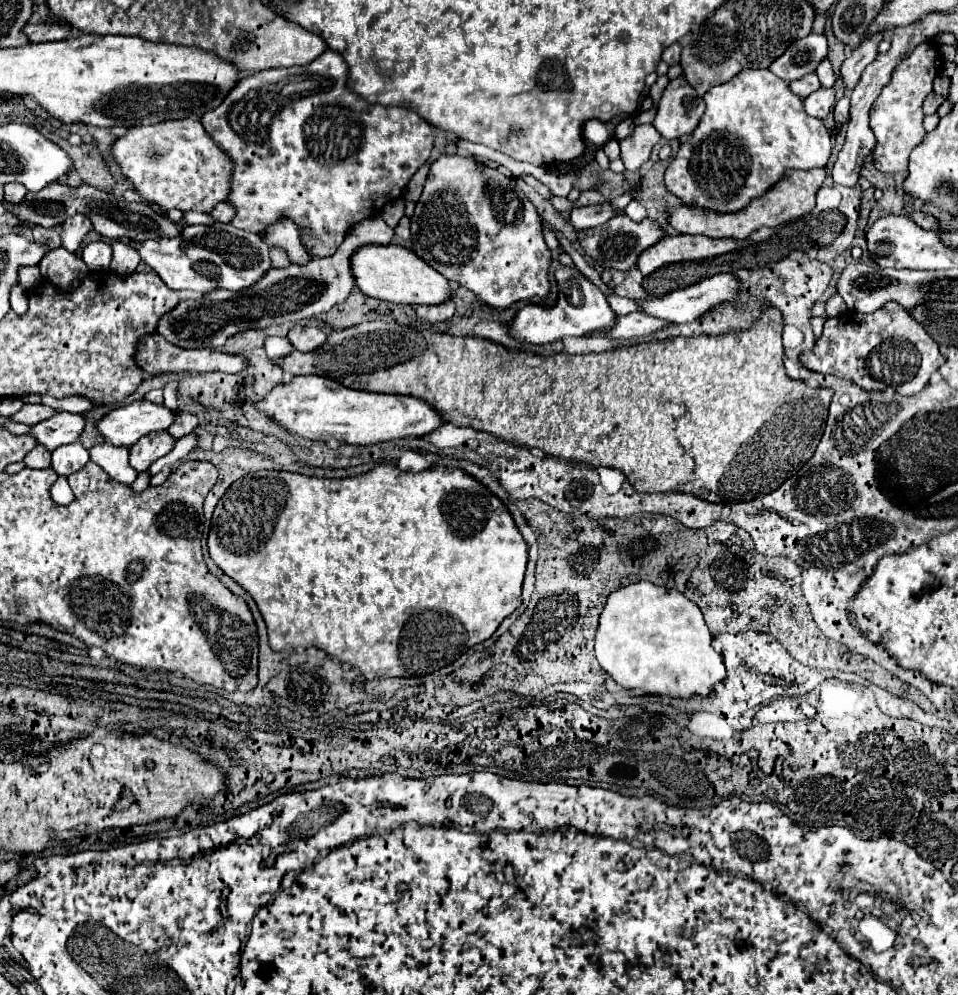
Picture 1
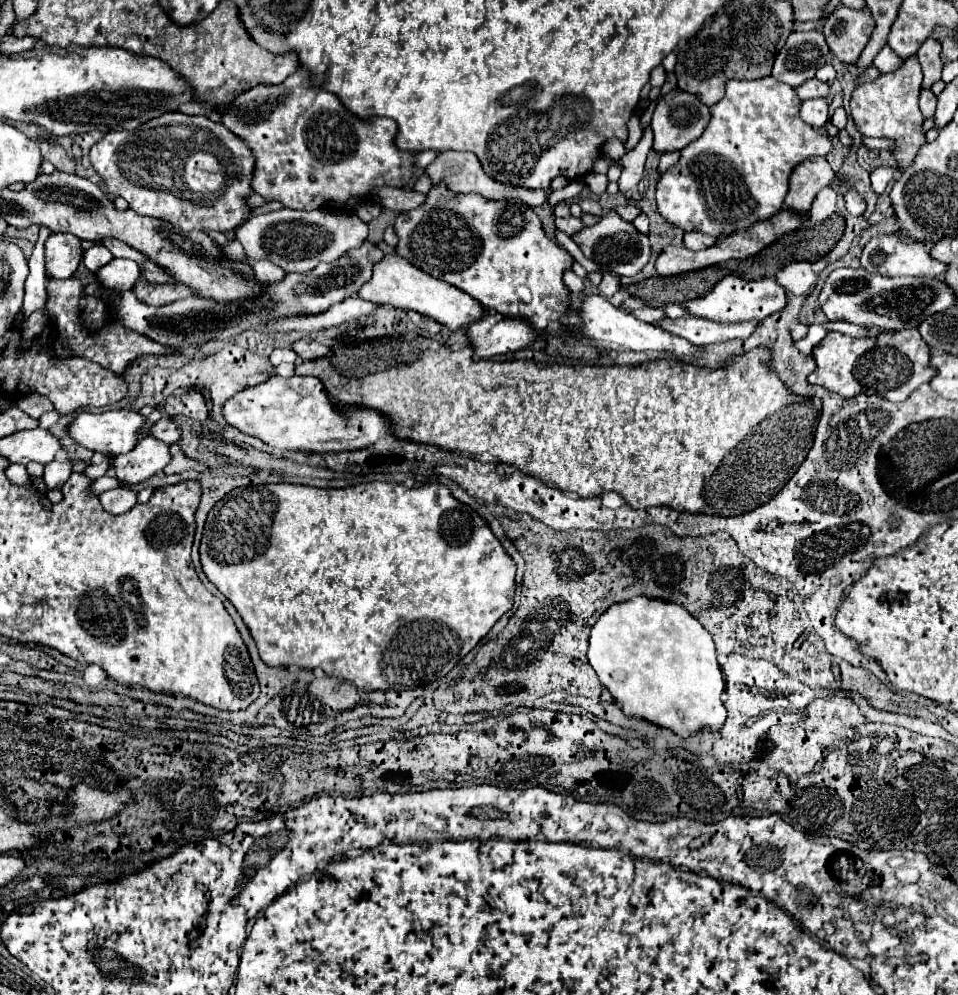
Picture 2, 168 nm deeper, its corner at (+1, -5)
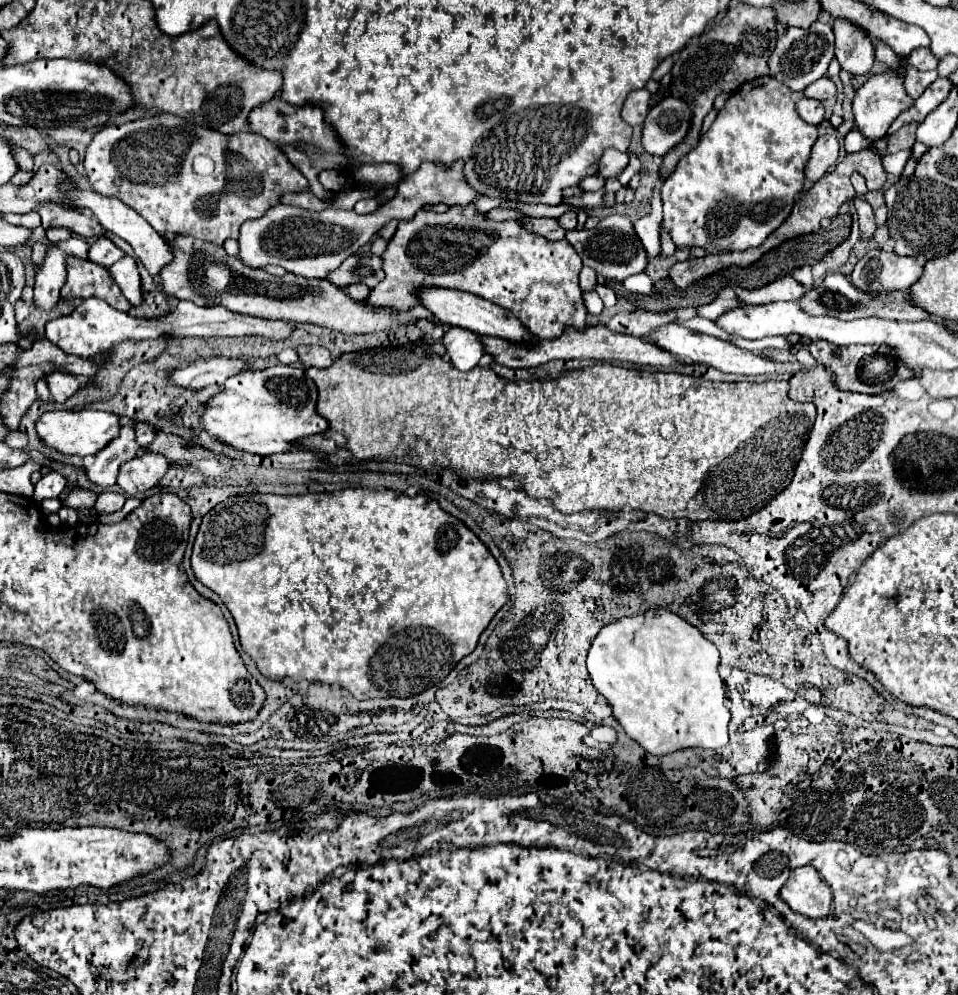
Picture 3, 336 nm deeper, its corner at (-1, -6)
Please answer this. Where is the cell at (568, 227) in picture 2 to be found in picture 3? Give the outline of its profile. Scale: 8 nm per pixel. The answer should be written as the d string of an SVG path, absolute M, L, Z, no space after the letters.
M521 218L519 224L523 228L527 228L527 232L535 232L547 240L563 240L565 238L565 232L555 218Z

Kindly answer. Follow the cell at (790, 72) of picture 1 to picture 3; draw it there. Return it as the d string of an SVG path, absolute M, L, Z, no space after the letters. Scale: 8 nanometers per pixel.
M813 22L807 30L803 28L787 28L781 38L777 38L775 50L769 56L769 76L791 88L793 92L805 90L815 80L827 74L827 66L833 58L835 50L835 36L833 28L823 22Z

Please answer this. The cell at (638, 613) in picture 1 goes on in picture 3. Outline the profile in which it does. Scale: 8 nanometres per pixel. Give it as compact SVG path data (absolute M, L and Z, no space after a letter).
M665 608L607 624L593 640L587 656L591 684L607 698L615 720L629 738L649 754L657 756L685 748L723 748L727 744L727 724L731 714L725 706L725 684L717 666L719 650L715 644L705 640L697 628Z

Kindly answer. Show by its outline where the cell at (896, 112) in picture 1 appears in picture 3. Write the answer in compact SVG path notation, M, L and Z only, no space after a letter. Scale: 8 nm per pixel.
M891 70L883 72L883 74L875 74L869 76L869 80L857 90L855 100L853 100L853 112L855 112L855 126L857 130L867 138L867 140L877 140L881 136L887 134L889 126L893 124L893 120L907 110L913 104L913 100L907 96L905 86L903 86L903 78L895 76Z

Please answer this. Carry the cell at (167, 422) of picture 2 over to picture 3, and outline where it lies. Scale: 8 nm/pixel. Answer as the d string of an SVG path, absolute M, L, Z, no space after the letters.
M139 422L137 426L135 426L135 440L137 440L137 444L141 446L141 448L145 448L153 438L155 438L155 428L151 428L149 424L143 424L143 422Z

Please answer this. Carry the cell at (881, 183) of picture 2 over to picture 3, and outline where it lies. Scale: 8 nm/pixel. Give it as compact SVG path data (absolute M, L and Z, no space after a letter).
M899 150L895 154L887 154L883 158L885 172L891 174L891 176L895 176L895 178L899 178L899 174L903 172L903 168L905 168L905 164L907 164L909 158L911 158L911 150Z

